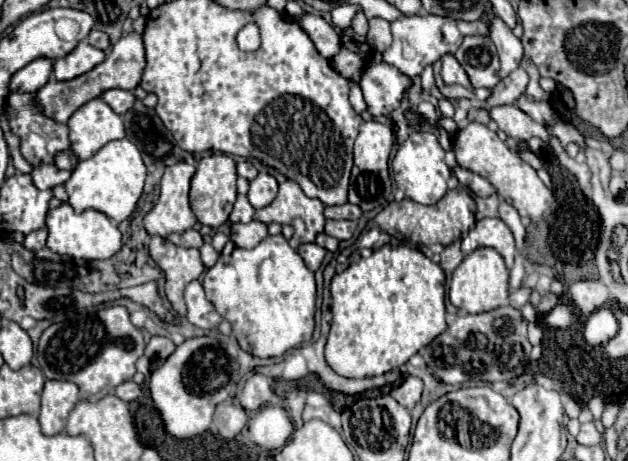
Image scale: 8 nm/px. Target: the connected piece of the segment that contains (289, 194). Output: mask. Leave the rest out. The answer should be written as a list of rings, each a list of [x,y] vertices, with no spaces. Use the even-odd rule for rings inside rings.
[[[292,180],[282,182],[274,202],[258,208],[254,218],[264,224],[290,224],[294,228],[294,236],[290,240],[292,248],[298,248],[304,242],[314,242],[316,236],[324,232],[326,222],[324,204],[316,198],[308,198]]]

